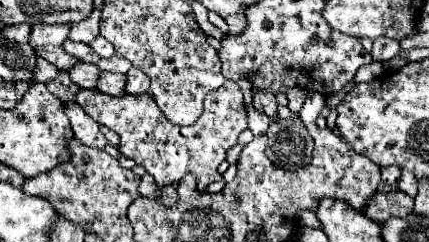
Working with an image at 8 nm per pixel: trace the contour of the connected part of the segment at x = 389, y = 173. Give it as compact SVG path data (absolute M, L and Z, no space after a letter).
M383 167L381 169L381 179L387 185L395 185L399 181L399 177L401 177L401 169L399 167Z

